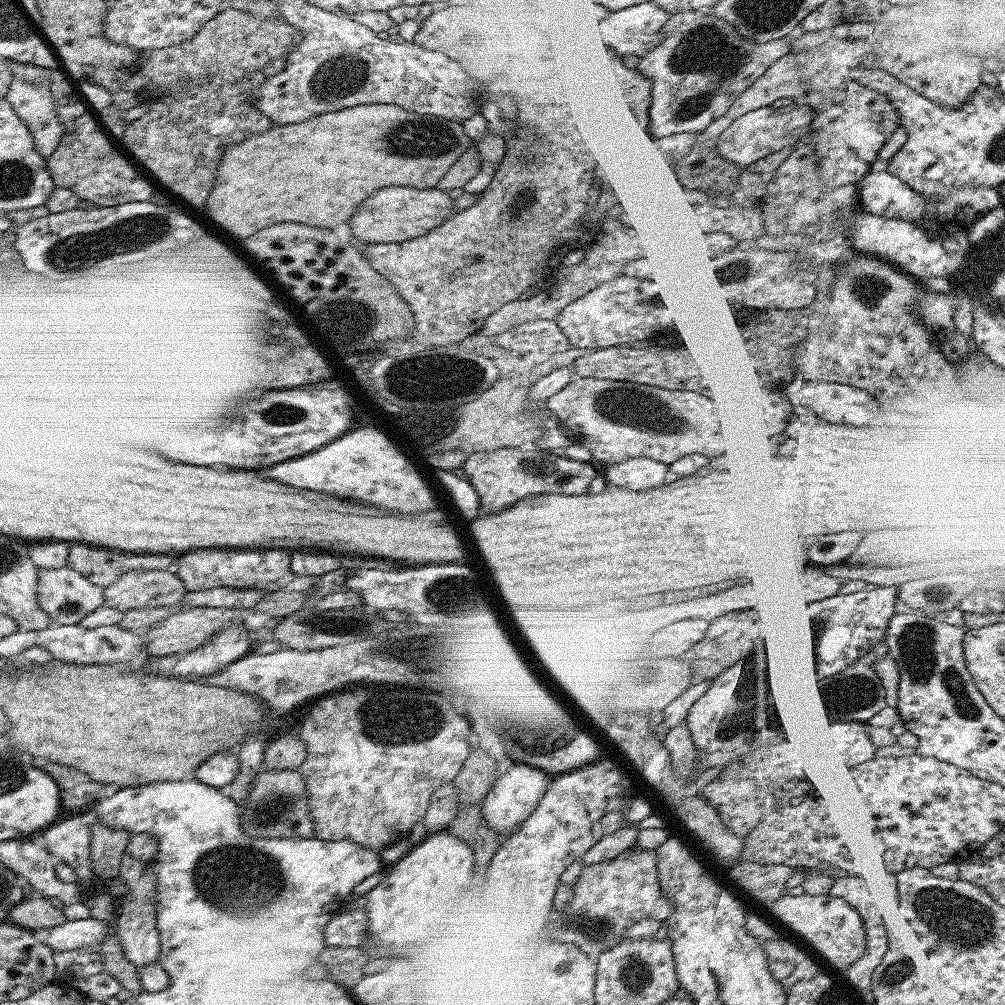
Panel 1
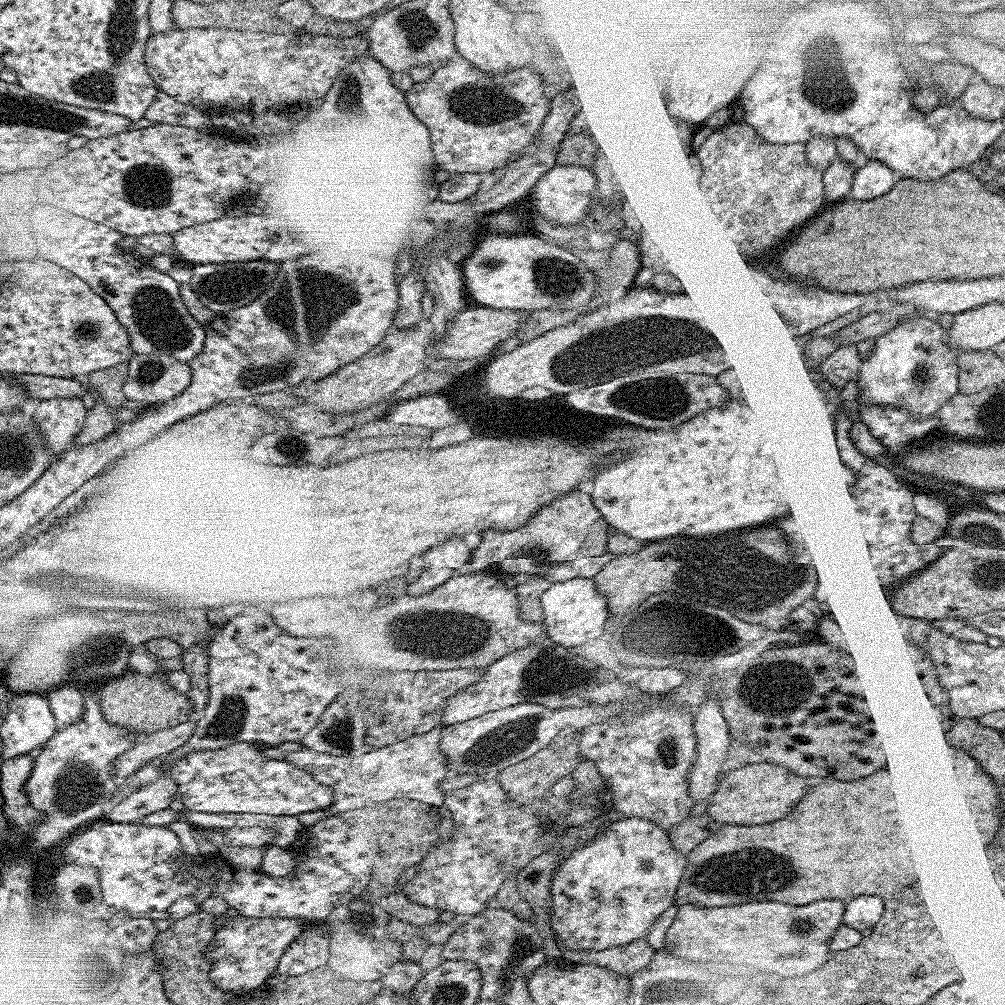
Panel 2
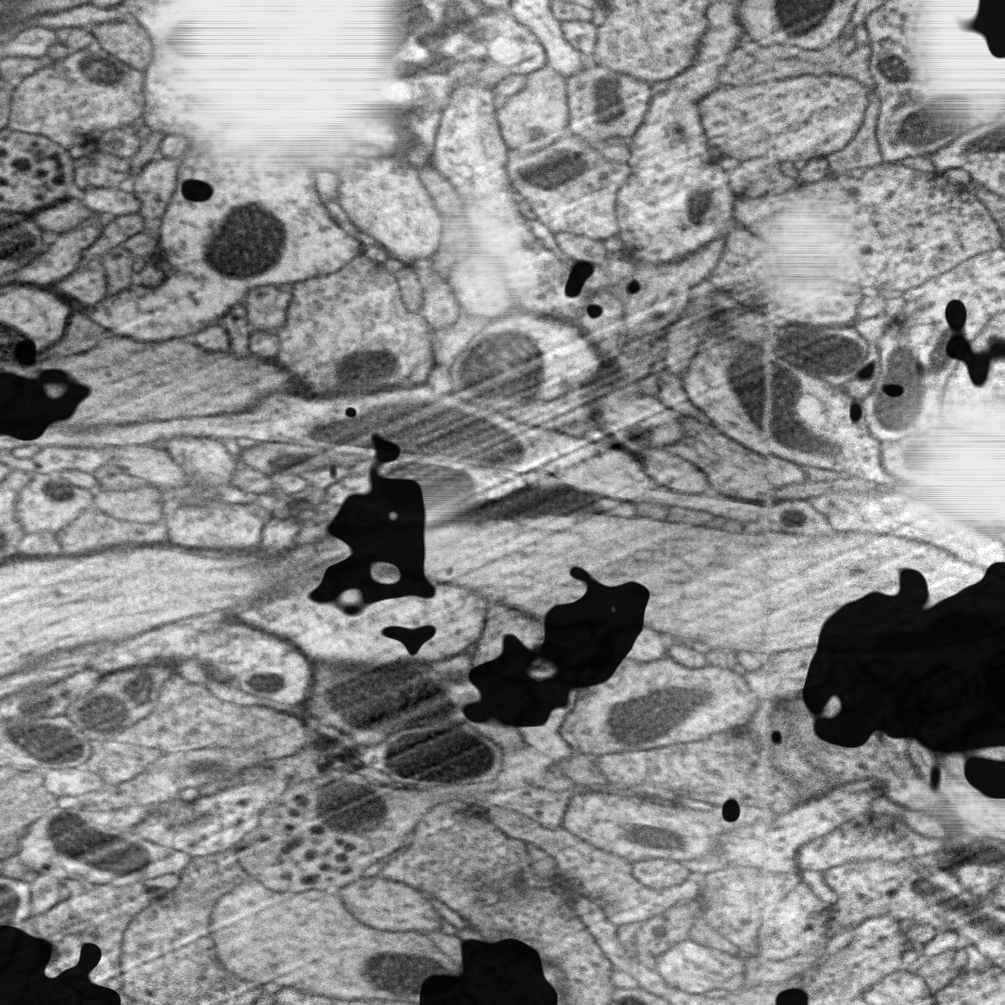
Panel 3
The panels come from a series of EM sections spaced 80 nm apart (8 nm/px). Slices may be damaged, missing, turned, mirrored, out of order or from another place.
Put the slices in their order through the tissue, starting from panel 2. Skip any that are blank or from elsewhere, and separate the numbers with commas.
2, 3, 1

